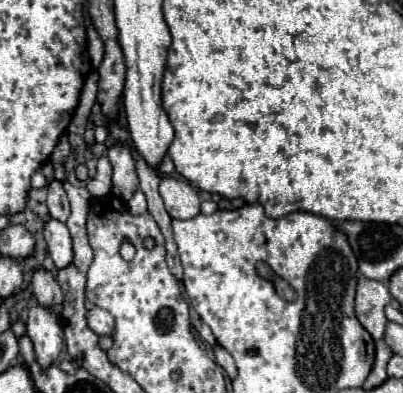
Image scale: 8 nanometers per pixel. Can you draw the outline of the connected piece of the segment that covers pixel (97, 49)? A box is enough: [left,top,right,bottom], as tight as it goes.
[87,28,103,68]

